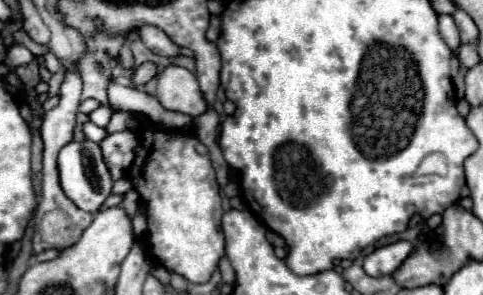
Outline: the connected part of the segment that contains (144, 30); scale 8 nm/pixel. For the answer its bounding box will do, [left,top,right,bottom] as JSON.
[135,24,179,56]

